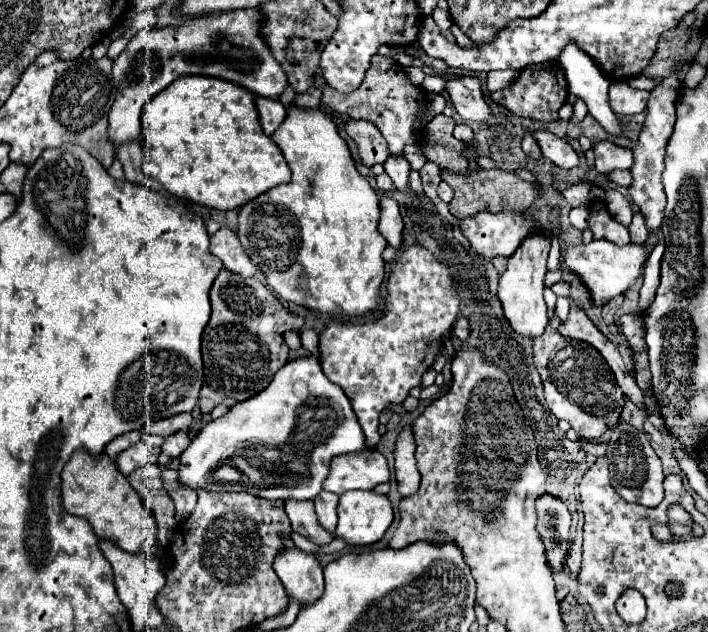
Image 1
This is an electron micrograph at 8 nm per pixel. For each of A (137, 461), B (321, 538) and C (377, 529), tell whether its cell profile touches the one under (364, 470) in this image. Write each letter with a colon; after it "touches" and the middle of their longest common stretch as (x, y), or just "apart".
A: apart
B: apart
C: touches (355, 489)

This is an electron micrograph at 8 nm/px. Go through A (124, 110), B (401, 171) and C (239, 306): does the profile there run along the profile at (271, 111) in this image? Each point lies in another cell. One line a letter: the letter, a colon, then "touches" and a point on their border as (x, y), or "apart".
A: touches (267, 97)
B: apart
C: apart

